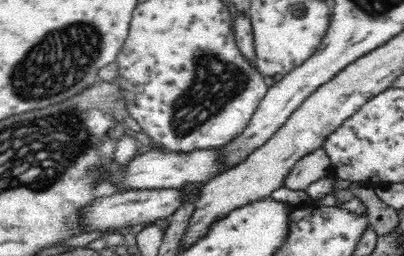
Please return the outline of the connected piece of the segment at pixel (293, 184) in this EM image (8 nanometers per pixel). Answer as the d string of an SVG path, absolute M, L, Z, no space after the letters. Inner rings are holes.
M318 148L295 163L292 171L286 176L284 186L291 190L306 190L310 184L330 174L330 170L330 158L326 149Z

